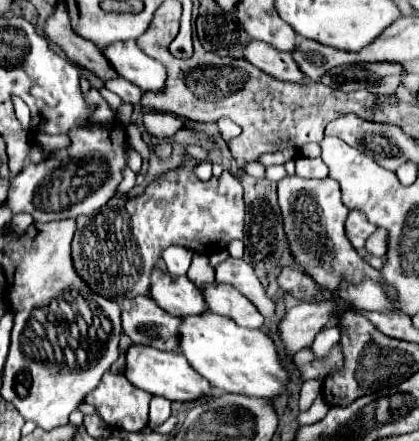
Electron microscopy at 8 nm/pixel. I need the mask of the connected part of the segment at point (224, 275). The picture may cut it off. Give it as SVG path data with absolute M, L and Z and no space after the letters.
M227 258L219 266L215 266L215 280L235 286L243 296L247 296L261 310L263 316L269 316L269 318L273 316L275 304L271 298L267 298L261 282L257 280L253 268L247 262Z

